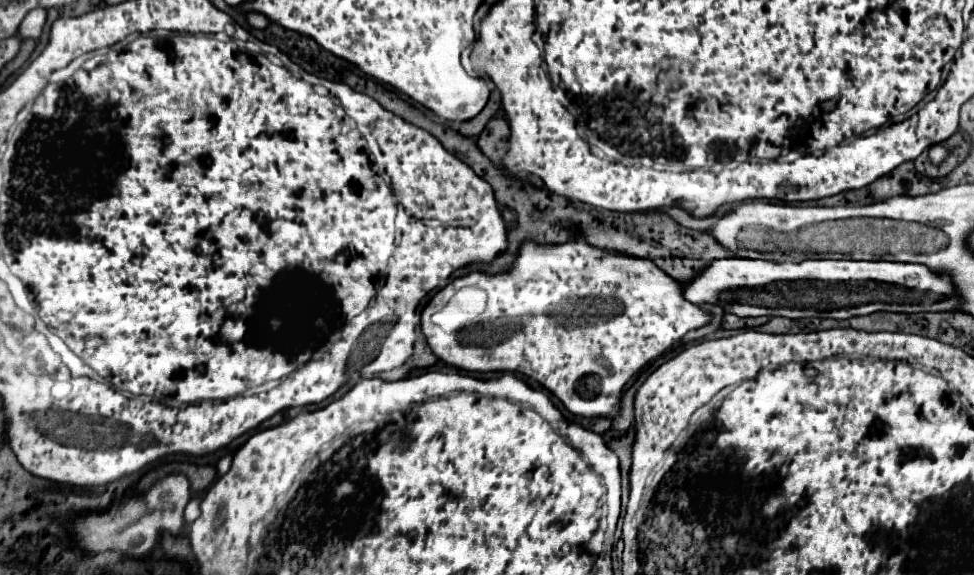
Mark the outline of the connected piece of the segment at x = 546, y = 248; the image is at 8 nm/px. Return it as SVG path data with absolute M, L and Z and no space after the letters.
M571 225L569 233L573 233L577 237L573 237L565 243L537 243L533 237L523 239L521 245L519 245L519 251L517 251L517 259L515 259L513 267L507 269L507 271L501 271L501 273L495 273L495 275L489 275L485 271L471 271L467 275L461 275L461 277L453 279L447 287L443 287L439 293L435 293L431 297L431 301L423 307L423 311L421 311L421 333L425 335L427 345L431 347L433 355L439 361L443 361L451 367L465 369L465 371L477 371L477 373L495 373L495 371L521 373L523 377L533 379L539 385L543 385L547 391L551 391L573 415L591 417L591 419L595 419L595 417L615 419L621 411L619 403L621 403L623 387L627 385L627 381L635 373L639 373L647 363L651 363L653 359L663 355L683 335L687 335L689 331L699 329L703 325L709 325L713 315L709 311L705 311L703 307L689 303L683 295L685 287L679 281L675 281L671 275L667 275L663 269L659 269L651 259L641 259L641 257L633 257L633 255L627 255L627 253L593 247L591 243L585 241L585 237L583 237L583 233L579 231L577 225Z

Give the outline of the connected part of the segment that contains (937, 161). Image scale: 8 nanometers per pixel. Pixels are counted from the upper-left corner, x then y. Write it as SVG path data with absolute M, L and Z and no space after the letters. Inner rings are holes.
M933 145L933 147L929 149L929 161L931 161L933 165L941 165L941 163L949 157L949 153L951 153L951 149L947 149L947 147L939 147L939 145Z

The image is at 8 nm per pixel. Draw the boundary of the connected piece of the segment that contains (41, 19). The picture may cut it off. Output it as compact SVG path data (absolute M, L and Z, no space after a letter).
M43 7L31 9L31 11L25 15L25 19L21 21L21 25L19 25L19 35L21 35L21 37L39 39L41 29L43 29L43 23L45 23L45 17L47 17L47 11L45 11Z

